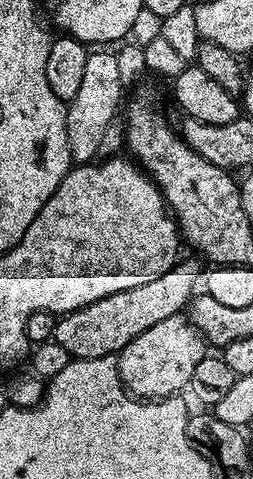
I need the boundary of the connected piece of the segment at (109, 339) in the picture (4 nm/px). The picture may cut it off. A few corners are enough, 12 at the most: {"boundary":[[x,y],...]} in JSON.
{"boundary":[[179,271],[62,313],[53,339],[76,360],[118,357],[180,315]]}

